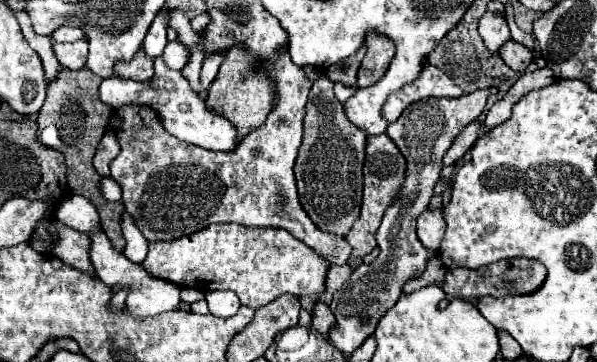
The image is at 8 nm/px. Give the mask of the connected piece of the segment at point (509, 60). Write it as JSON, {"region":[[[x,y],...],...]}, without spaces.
{"region":[[[508,40],[506,46],[502,46],[502,50],[500,50],[500,58],[516,72],[524,72],[533,61],[533,56],[533,51],[514,40]]]}

